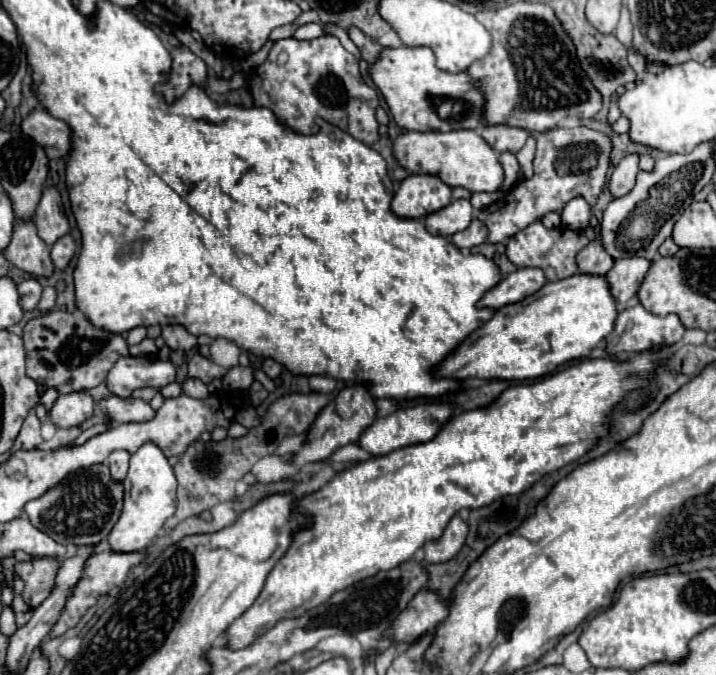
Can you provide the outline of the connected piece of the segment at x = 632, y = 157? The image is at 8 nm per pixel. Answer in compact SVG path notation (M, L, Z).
M629 154L625 156L617 168L613 170L611 182L609 182L609 190L615 198L621 198L625 194L629 194L629 190L635 186L635 176L639 172L639 154Z

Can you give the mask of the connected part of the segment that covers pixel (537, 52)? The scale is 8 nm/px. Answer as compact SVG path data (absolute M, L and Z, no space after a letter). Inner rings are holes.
M515 2L497 10L477 12L477 20L489 30L493 38L491 52L485 58L475 60L467 68L469 76L473 76L477 84L485 90L485 124L509 124L509 126L525 128L527 132L545 132L545 130L555 128L567 116L569 118L573 116L593 118L601 110L603 106L601 94L593 86L585 70L581 68L577 50L549 4Z

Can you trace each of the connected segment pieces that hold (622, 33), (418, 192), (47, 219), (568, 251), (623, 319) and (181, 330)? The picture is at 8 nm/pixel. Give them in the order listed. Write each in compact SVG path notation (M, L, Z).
M623 4L623 10L621 10L621 20L619 20L619 24L617 24L617 28L615 28L615 36L617 36L617 40L625 46L625 48L631 48L631 20L629 20L629 10L627 10L627 6Z
M409 174L391 202L391 208L401 218L425 218L427 214L445 208L451 202L451 188L431 174Z
M49 186L43 190L43 198L35 210L33 220L39 230L41 240L47 246L53 246L53 242L57 242L57 238L61 238L69 232L67 216L61 210L61 192L55 186Z
M541 220L529 224L527 228L519 230L509 242L507 242L507 258L523 268L523 266L533 266L541 268L547 276L547 280L563 280L567 276L577 274L577 254L589 244L585 232L575 232L569 228L545 228Z
M641 304L621 310L615 322L615 330L613 334L607 338L609 340L609 354L637 354L637 352L645 352L651 350L653 346L673 346L677 344L685 334L685 326L681 324L681 320L677 318L677 314L667 314L667 316L655 316L651 312L647 312Z
M165 326L163 328L163 340L171 350L191 350L197 344L197 336L189 334L185 326Z

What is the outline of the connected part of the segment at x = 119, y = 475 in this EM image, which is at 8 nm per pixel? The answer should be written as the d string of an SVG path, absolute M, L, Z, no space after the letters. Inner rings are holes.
M115 450L109 454L107 462L109 462L109 470L111 470L111 480L123 482L127 468L129 468L129 452L127 450Z

